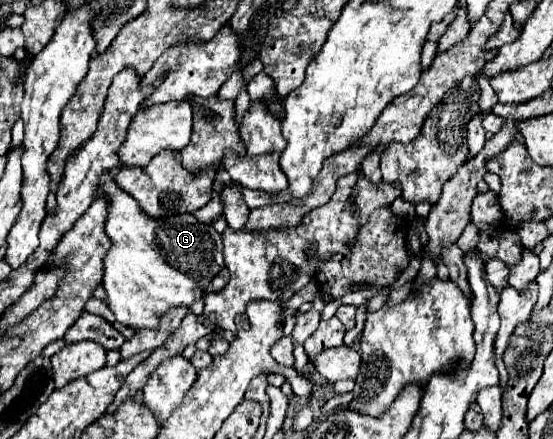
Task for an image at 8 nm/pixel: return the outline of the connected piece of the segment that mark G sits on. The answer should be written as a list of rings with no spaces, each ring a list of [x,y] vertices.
[[[111,172],[99,180],[99,194],[105,196],[109,210],[105,220],[105,232],[111,240],[111,248],[103,258],[103,288],[107,294],[107,306],[121,324],[139,328],[155,328],[159,316],[173,306],[191,306],[197,298],[203,296],[201,284],[209,284],[225,266],[223,262],[223,242],[221,234],[213,226],[199,222],[193,214],[151,218],[147,216],[133,196],[123,192]]]

